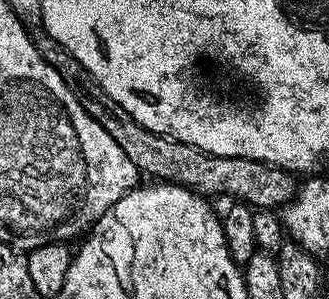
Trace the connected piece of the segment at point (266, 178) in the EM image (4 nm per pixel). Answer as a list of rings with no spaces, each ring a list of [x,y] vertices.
[[[48,35],[36,38],[37,50],[41,52],[41,58],[55,71],[59,71],[59,79],[67,83],[71,95],[79,99],[79,107],[119,143],[120,149],[135,163],[138,174],[147,176],[149,179],[158,179],[163,183],[174,183],[182,185],[185,189],[204,195],[206,198],[229,197],[225,199],[240,199],[244,204],[254,210],[278,208],[277,185],[281,189],[292,190],[295,181],[294,174],[283,170],[275,169],[273,166],[256,161],[255,159],[243,159],[242,157],[219,157],[199,151],[199,147],[188,145],[178,141],[175,137],[164,137],[158,133],[147,131],[137,118],[132,117],[75,59],[67,50]]]

